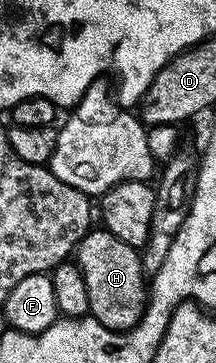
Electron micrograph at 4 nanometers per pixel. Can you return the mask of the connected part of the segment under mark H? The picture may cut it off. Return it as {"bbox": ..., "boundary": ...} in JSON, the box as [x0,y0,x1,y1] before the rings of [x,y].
{"bbox":[76,229,148,331],"boundary":[[[91,229],[78,243],[76,262],[88,289],[90,315],[97,323],[113,331],[127,331],[142,320],[148,302],[148,279],[135,247],[112,237],[105,229]]]}

